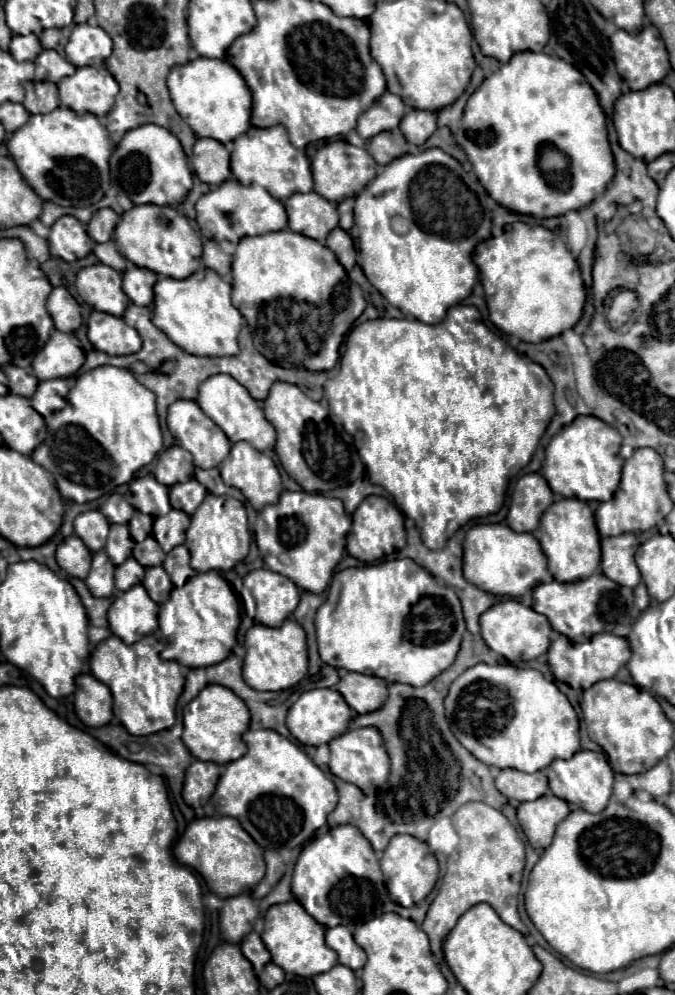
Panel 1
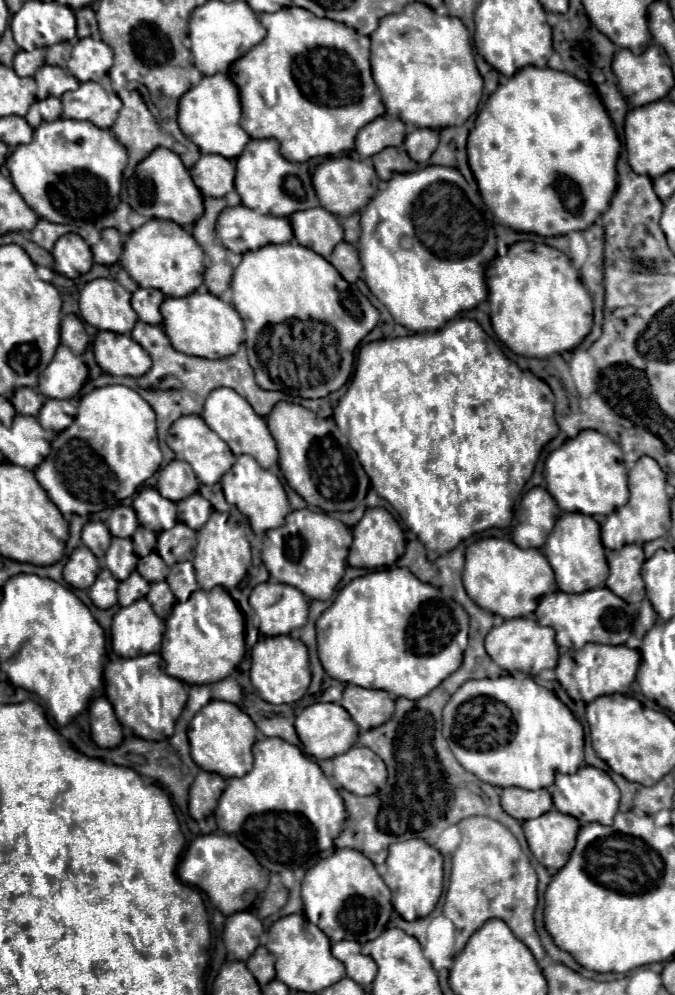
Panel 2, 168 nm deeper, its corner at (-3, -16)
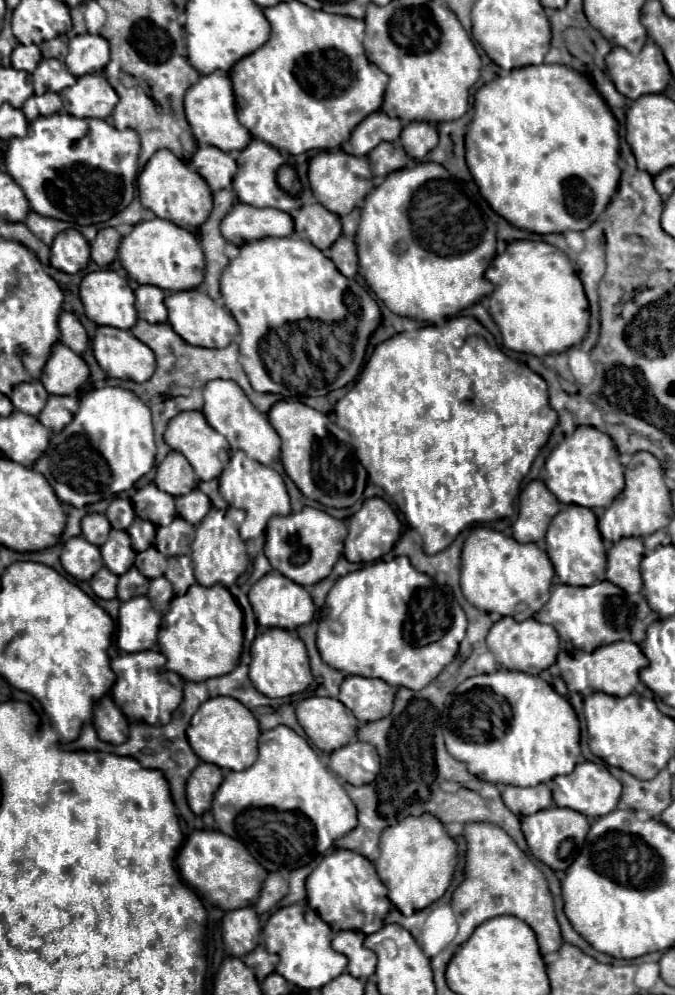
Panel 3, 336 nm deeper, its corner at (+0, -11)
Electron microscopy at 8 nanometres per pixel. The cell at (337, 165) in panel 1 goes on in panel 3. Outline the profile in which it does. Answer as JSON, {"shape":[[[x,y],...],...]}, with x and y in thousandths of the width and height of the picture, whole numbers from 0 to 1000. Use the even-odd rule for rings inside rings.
{"shape":[[[473,152],[458,162],[458,184],[467,200],[496,216],[514,216],[532,208],[541,196],[553,190],[553,174],[541,158],[526,158],[511,152]]]}

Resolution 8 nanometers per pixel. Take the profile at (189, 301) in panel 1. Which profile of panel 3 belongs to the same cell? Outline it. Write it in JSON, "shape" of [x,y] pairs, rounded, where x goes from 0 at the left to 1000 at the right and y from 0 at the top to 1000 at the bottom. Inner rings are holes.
{"shape":[[[292,290],[283,292],[265,292],[253,294],[244,301],[244,307],[250,311],[250,325],[268,337],[277,345],[295,347],[295,349],[336,349],[354,335],[351,323],[330,307],[321,307],[313,298],[295,294]]]}

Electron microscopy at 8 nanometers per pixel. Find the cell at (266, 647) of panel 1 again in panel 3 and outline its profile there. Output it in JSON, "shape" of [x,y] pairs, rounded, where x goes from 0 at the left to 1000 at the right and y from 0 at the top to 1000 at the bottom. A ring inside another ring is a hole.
{"shape":[[[416,632],[387,634],[372,648],[372,662],[375,662],[369,668],[372,686],[375,690],[381,690],[381,694],[387,694],[396,701],[425,701],[443,696],[464,682],[452,648],[434,634],[416,634]]]}

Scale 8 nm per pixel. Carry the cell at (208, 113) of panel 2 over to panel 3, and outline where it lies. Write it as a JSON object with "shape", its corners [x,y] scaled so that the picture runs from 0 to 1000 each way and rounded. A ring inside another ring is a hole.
{"shape":[[[316,71],[313,75],[301,75],[277,91],[274,116],[277,116],[277,122],[283,126],[283,132],[292,140],[292,144],[307,144],[327,152],[360,152],[372,142],[369,132],[351,122],[348,95],[345,95],[345,87],[339,83],[339,75],[333,71]]]}

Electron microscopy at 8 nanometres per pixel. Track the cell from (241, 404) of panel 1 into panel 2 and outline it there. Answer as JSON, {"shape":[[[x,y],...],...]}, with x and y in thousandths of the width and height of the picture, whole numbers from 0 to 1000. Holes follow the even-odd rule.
{"shape":[[[320,390],[308,396],[305,406],[302,406],[302,414],[299,414],[302,424],[341,448],[341,452],[356,458],[356,456],[367,456],[373,458],[388,470],[403,470],[412,466],[412,454],[409,454],[409,444],[403,442],[394,424],[388,418],[382,418],[373,408],[350,394],[344,394],[344,390]]]}

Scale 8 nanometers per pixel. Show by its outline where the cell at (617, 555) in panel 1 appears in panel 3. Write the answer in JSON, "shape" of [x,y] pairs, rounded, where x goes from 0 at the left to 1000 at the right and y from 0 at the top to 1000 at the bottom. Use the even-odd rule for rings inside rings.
{"shape":[[[944,540],[920,542],[899,554],[899,582],[920,590],[926,596],[947,596],[953,590],[947,566],[953,562],[956,550]]]}

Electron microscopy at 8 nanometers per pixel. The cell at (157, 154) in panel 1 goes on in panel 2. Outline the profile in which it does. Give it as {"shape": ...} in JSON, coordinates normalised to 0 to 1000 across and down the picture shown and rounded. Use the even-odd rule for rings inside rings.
{"shape":[[[249,149],[225,151],[204,167],[199,177],[187,185],[190,205],[199,213],[216,219],[255,221],[267,227],[287,225],[299,217],[299,195],[281,179],[281,173],[270,165],[270,161]]]}

